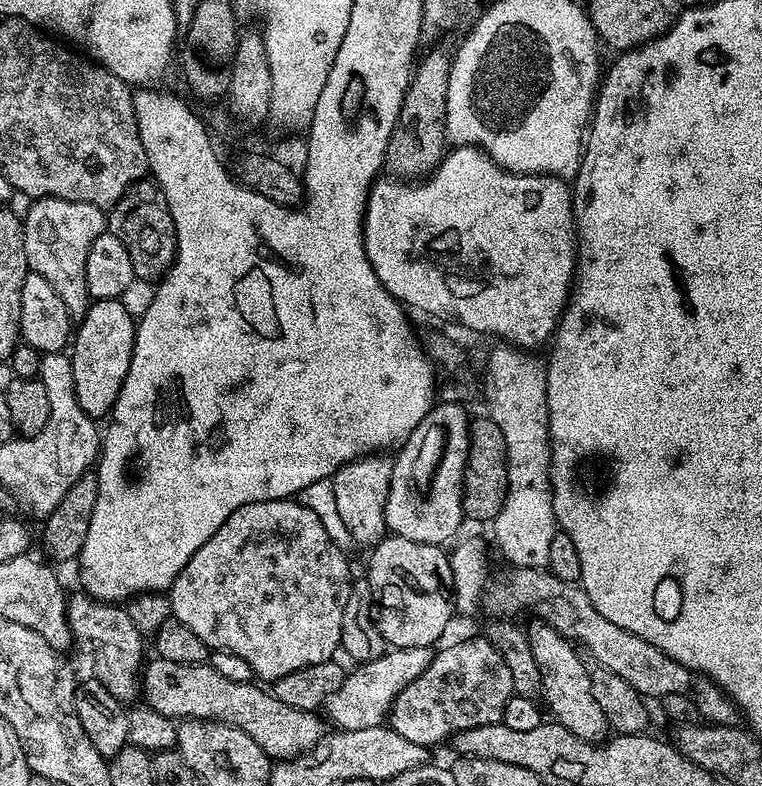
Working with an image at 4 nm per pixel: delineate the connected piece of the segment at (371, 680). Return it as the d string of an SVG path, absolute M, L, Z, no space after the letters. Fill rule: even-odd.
M392 648L385 650L378 658L365 660L345 675L342 686L330 694L323 704L323 711L328 711L326 720L339 731L364 730L366 727L383 725L388 718L394 698L430 666L434 652L432 648Z

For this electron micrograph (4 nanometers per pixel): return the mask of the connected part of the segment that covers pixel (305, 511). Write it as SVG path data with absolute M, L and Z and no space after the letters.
M299 499L267 500L247 504L234 510L234 514L230 514L230 518L226 518L226 522L222 522L216 533L186 562L186 566L178 574L170 589L172 615L175 620L182 622L182 626L190 626L190 630L194 630L198 638L202 638L202 642L209 650L238 654L238 658L242 658L252 667L253 677L261 681L268 680L264 682L275 682L286 674L294 674L294 670L302 670L306 666L314 666L318 662L333 659L341 651L342 610L346 606L346 598L350 598L354 579L354 573L348 569L348 560L344 555L346 555L345 549L339 548L330 538L330 534L326 534L322 522L318 522L318 514L314 514L314 510L300 503Z

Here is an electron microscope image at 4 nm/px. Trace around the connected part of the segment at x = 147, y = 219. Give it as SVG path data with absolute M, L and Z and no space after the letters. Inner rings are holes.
M151 179L139 180L137 184L128 187L126 194L122 194L122 198L118 198L118 202L113 204L107 213L106 228L107 231L114 234L114 238L118 238L118 242L122 242L122 246L126 246L126 254L130 254L130 266L134 266L137 281L159 281L164 273L168 271L169 266L172 265L172 259L176 257L174 218L170 218L170 206L162 194L160 185Z

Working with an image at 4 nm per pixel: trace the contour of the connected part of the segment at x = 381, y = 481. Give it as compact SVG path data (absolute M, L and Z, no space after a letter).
M388 454L357 456L331 476L334 499L338 505L338 514L350 530L353 541L358 545L375 546L384 539L388 532L386 526L386 498L392 477L393 457Z

